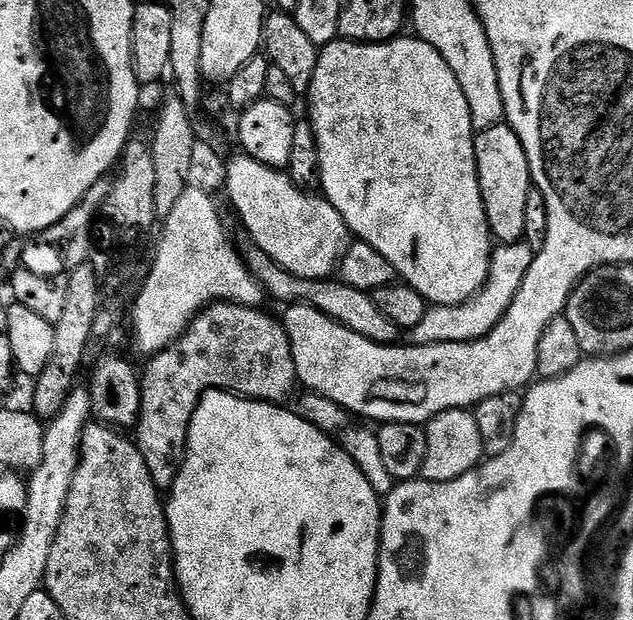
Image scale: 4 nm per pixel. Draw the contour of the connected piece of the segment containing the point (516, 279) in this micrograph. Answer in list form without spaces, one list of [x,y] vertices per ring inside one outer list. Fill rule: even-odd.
[[[492,257],[489,276],[485,284],[472,298],[456,306],[431,306],[425,312],[425,320],[417,324],[417,328],[409,331],[409,338],[416,346],[433,344],[434,342],[472,342],[483,338],[509,312],[509,304],[513,304],[513,296],[521,288],[525,280],[525,272],[529,272],[531,258],[499,258]]]

